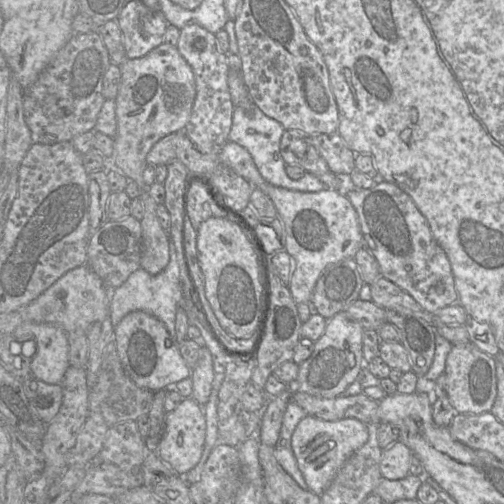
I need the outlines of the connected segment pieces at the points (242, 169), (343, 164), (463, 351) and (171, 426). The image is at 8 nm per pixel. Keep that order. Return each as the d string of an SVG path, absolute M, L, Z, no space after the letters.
M227 141L218 156L223 166L246 179L254 188L262 190L272 200L285 227L286 251L294 262L289 290L297 304L309 303L325 267L343 259L354 258L363 247L359 218L352 203L337 190L302 192L268 183L258 171L247 149L235 142Z
M339 133L310 135L312 143L336 175L350 175L355 170L356 153Z
M472 343L453 345L446 359L444 374L447 397L456 413L480 414L491 410L497 393L495 357Z
M192 397L184 398L180 404L164 419L164 431L158 444L159 457L177 474L185 475L201 459L206 437L206 419L204 407Z

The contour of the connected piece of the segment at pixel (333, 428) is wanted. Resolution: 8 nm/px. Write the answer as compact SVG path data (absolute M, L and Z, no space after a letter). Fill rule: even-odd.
M307 415L296 426L291 447L309 491L321 496L344 462L368 439L367 427L358 419L344 418L325 421Z

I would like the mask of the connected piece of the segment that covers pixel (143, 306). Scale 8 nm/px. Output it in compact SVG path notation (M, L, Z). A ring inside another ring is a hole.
M170 231L166 232L170 256L168 265L160 273L155 275L148 273L140 267L134 271L121 286L112 289L110 291L109 317L115 327L128 313L133 311L144 311L163 322L169 332L171 341L176 342L176 311L179 306L182 306L183 293L175 244L170 235Z

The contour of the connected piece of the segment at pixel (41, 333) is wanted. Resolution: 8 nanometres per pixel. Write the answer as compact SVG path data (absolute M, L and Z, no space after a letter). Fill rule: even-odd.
M24 322L14 330L12 335L20 345L24 341L36 342L36 353L30 363L32 376L48 384L60 384L70 367L67 332L54 324Z

